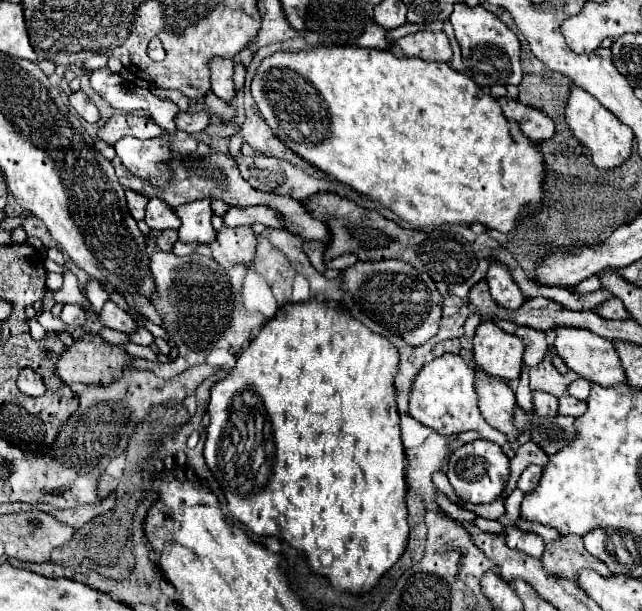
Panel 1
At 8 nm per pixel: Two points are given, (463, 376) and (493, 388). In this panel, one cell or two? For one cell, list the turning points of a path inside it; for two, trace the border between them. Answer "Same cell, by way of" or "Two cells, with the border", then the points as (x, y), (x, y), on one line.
Two cells, with the border (475, 367), (476, 391), (479, 397), (480, 413), (490, 427), (500, 431), (500, 433), (507, 437), (507, 447)

